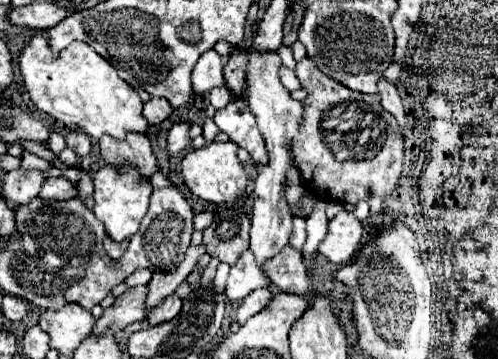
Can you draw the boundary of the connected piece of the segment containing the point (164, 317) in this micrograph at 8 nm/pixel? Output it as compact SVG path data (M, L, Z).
M173 293L173 295L169 295L161 305L159 305L159 311L153 311L149 317L147 317L147 321L151 323L151 325L159 325L159 323L165 323L165 321L171 321L173 317L177 317L177 313L181 311L181 299Z

